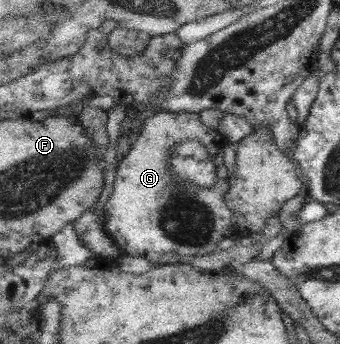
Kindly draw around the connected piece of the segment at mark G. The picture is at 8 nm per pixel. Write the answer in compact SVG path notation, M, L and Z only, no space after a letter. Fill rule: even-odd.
M159 112L155 116L148 118L144 121L143 128L140 130L140 135L137 136L136 141L131 144L131 149L128 154L119 159L119 162L116 167L115 181L114 181L114 191L108 198L104 208L102 221L102 227L106 233L111 236L115 241L115 244L119 246L121 254L125 256L141 256L149 260L150 262L155 262L159 265L165 264L175 264L179 263L179 260L183 256L205 256L205 254L211 254L217 249L217 242L221 242L226 236L226 230L231 229L232 224L235 220L234 212L229 208L228 201L226 201L225 195L229 193L229 170L227 170L227 165L225 165L225 160L223 160L223 154L225 154L225 147L229 143L229 140L224 137L217 129L208 127L201 119L200 113L186 112L186 113L169 113L169 112ZM187 139L199 139L209 151L213 162L216 163L217 169L217 182L215 187L199 187L197 184L193 184L189 181L181 181L180 178L176 178L172 174L171 169L171 160L173 154L173 147L180 142L183 142Z

